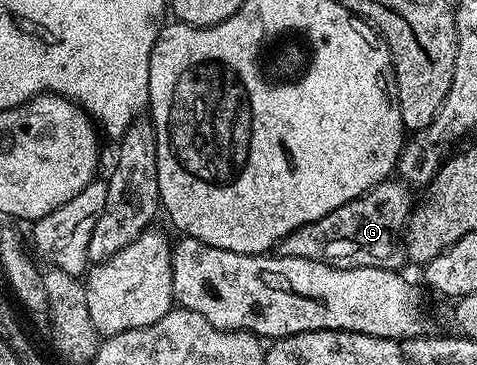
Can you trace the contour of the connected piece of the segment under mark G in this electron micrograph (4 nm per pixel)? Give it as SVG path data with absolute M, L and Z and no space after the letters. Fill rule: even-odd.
M388 179L379 185L374 185L368 193L363 193L357 199L329 211L321 219L313 223L305 223L285 235L279 241L277 253L280 257L293 259L313 259L313 263L325 263L329 267L352 269L353 267L377 267L378 269L402 270L405 265L405 230L407 220L411 218L413 200L412 190L402 180Z

